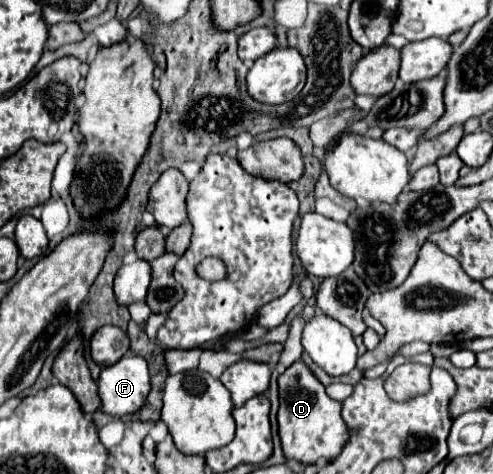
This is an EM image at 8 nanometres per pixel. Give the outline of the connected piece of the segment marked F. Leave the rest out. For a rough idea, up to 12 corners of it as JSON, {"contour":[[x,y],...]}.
{"contour":[[123,356],[101,370],[105,414],[135,414],[151,390],[147,360]]}

